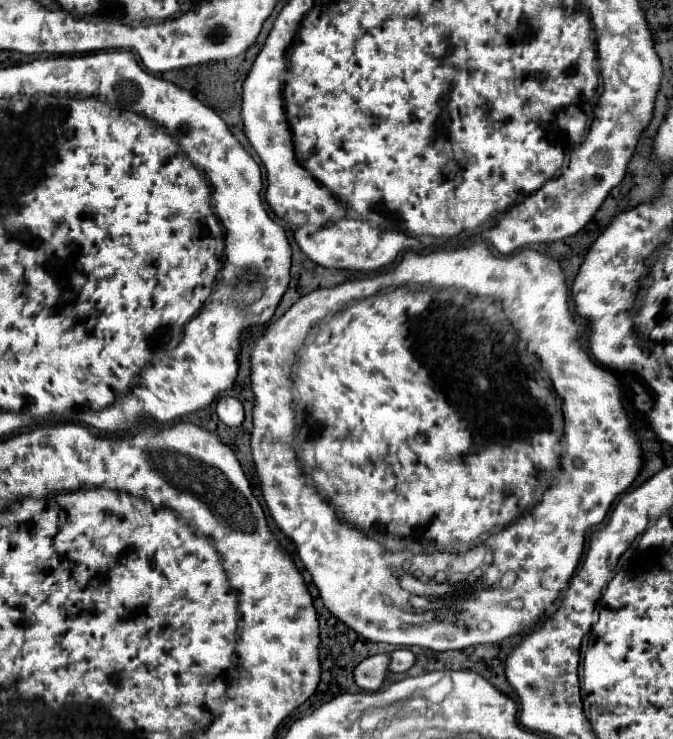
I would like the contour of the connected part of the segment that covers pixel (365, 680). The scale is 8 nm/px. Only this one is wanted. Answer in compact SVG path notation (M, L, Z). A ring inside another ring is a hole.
M378 654L378 656L370 656L366 660L362 660L356 668L354 668L354 680L362 690L378 690L386 678L386 666L388 666L388 656L386 654Z

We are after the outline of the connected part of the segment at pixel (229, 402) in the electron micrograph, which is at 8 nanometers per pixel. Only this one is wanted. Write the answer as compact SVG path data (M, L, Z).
M224 396L224 398L218 400L216 414L226 426L234 426L234 428L238 428L242 424L242 420L244 420L242 404L232 396Z

